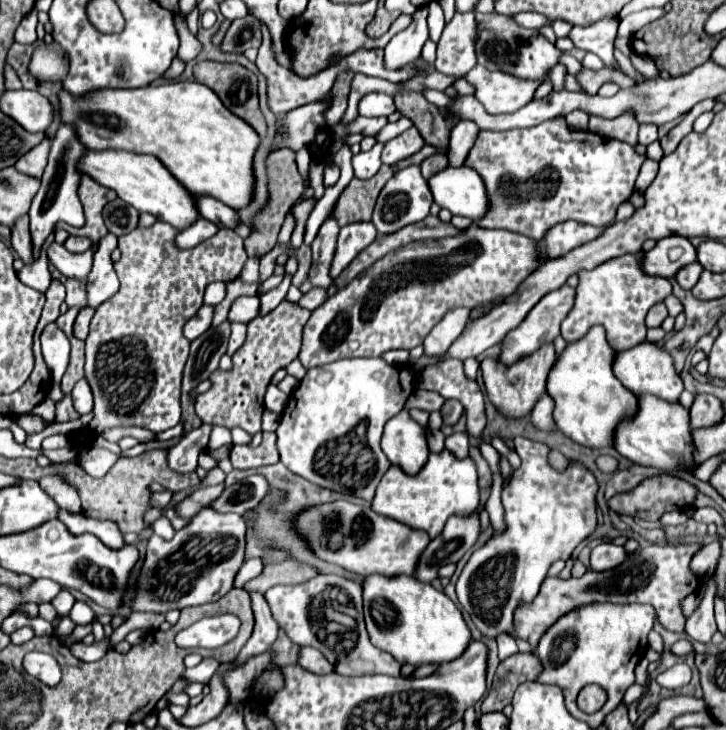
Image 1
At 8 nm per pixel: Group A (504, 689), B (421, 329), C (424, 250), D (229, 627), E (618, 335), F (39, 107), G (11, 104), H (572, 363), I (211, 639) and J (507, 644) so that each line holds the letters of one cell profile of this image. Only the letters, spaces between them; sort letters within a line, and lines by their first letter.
A
B C
D I
E
F G
H
J

